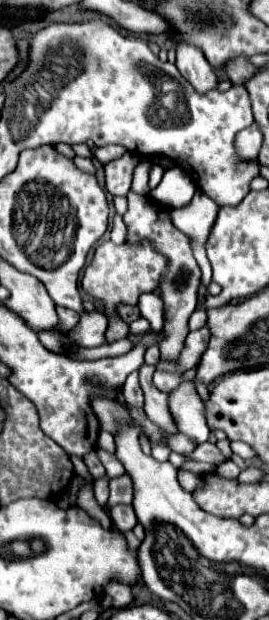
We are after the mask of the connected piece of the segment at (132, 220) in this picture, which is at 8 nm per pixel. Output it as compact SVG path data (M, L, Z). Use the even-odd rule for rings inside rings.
M129 192L127 200L129 200L129 210L123 216L123 222L127 226L125 242L137 246L143 240L147 240L155 252L167 258L167 272L159 280L159 298L163 300L163 310L165 310L165 324L163 324L165 336L159 340L157 346L161 350L161 358L169 362L177 362L179 352L183 350L185 336L189 332L187 328L189 316L197 308L197 290L201 284L201 270L193 256L189 236L185 236L181 230L173 226L173 222L169 222L169 208L161 206L159 202L153 202L153 198L149 196L141 196L135 192Z

